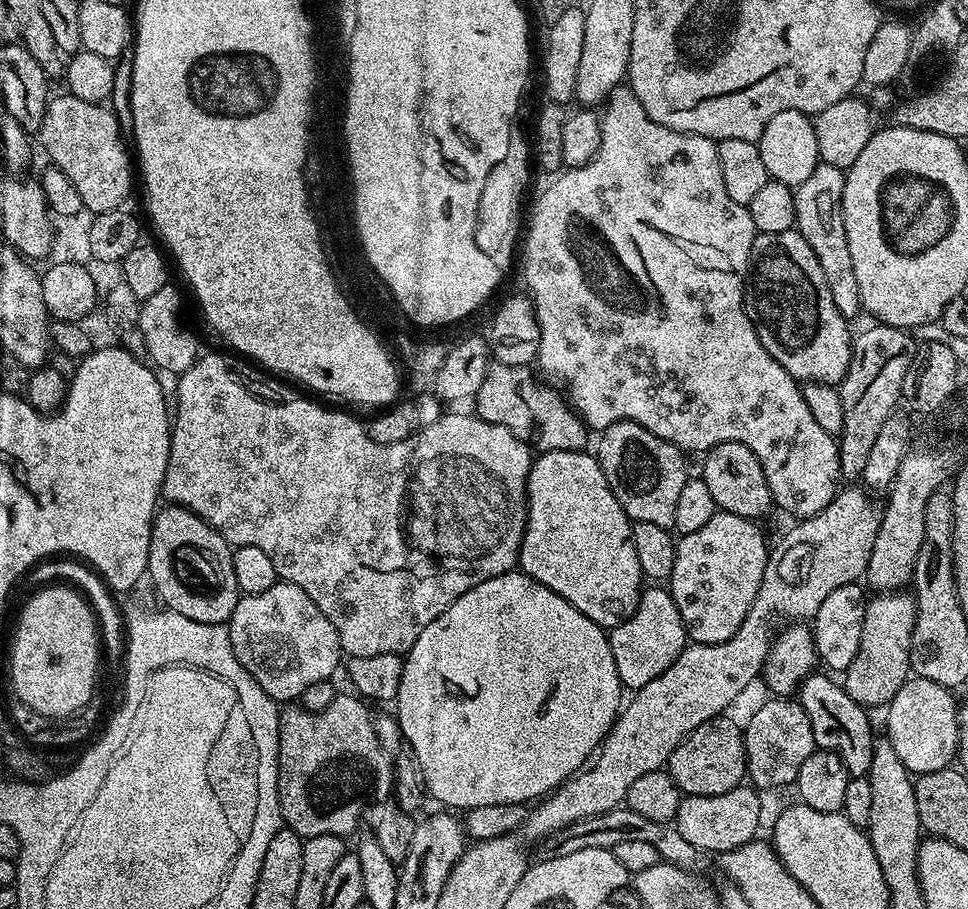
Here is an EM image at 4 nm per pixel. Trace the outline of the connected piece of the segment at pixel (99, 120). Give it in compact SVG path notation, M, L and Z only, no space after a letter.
M67 94L53 95L42 118L38 139L44 143L51 163L82 194L82 202L89 213L109 212L121 207L132 188L132 168L128 165L128 152L120 137L120 124L103 104L82 102Z

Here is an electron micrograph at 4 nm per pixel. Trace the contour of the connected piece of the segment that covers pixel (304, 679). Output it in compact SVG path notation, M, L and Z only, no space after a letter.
M277 582L270 590L262 590L262 594L241 595L227 625L230 646L234 646L238 662L277 702L295 701L306 686L332 680L340 660L342 664L338 630L310 602L310 594L293 584Z

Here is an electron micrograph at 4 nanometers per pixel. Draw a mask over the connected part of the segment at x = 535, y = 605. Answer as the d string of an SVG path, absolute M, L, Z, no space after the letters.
M519 570L502 574L498 578L490 578L474 590L466 590L466 594L458 597L454 603L422 634L418 634L418 642L404 656L402 682L398 686L398 694L394 701L394 717L400 726L400 734L417 756L418 764L424 775L424 787L427 795L437 800L437 805L448 810L467 810L478 806L498 806L499 804L522 804L539 801L553 793L564 781L576 775L589 763L590 757L604 743L612 723L622 707L620 692L622 685L618 678L618 670L614 666L614 654L610 650L609 633L599 628L586 614L582 614L566 598L554 594L546 586L534 582Z

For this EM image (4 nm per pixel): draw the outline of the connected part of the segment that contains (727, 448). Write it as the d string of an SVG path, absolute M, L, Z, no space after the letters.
M722 442L703 453L704 472L702 478L710 494L714 497L717 509L730 514L738 514L747 520L759 521L768 511L773 511L774 501L770 494L770 486L766 482L766 474L762 470L762 462L742 442Z

